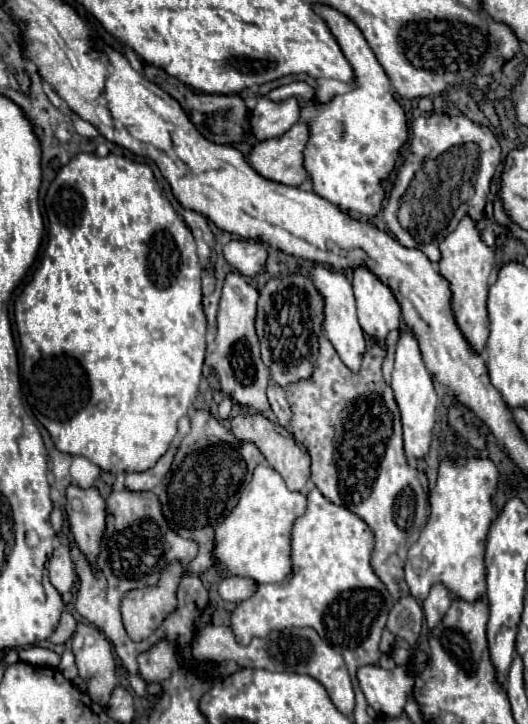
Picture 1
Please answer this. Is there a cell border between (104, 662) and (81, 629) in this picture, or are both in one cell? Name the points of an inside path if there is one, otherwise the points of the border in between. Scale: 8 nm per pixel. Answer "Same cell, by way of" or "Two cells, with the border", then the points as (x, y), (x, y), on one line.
Same cell, by way of (101, 645)

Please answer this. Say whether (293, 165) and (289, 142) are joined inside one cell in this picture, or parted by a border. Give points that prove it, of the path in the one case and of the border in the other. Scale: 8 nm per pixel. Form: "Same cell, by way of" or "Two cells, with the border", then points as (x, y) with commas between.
Same cell, by way of (292, 153)

